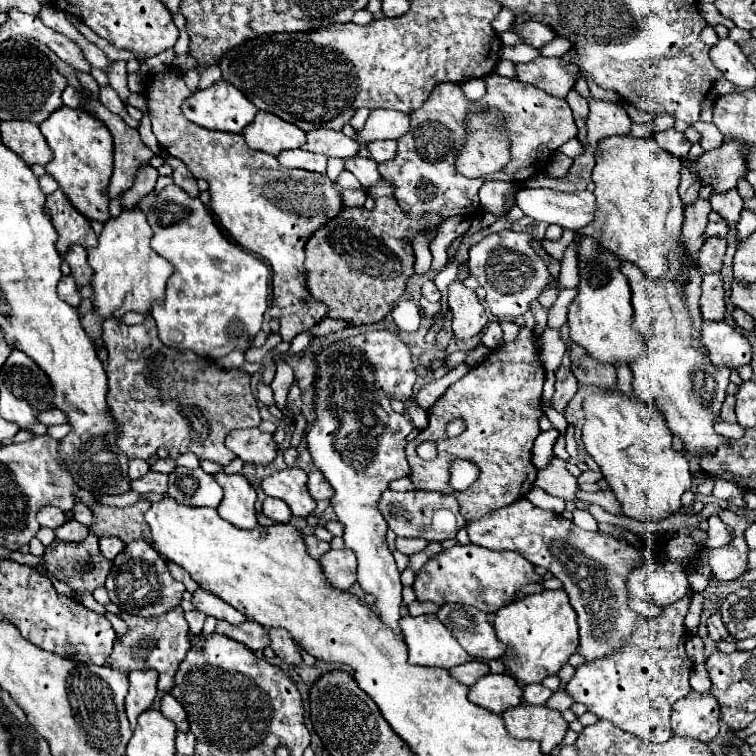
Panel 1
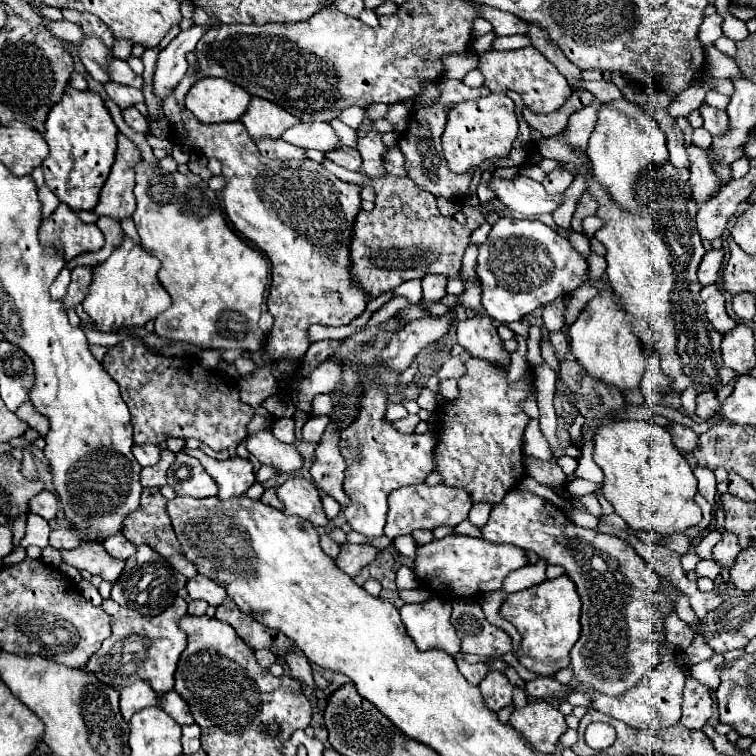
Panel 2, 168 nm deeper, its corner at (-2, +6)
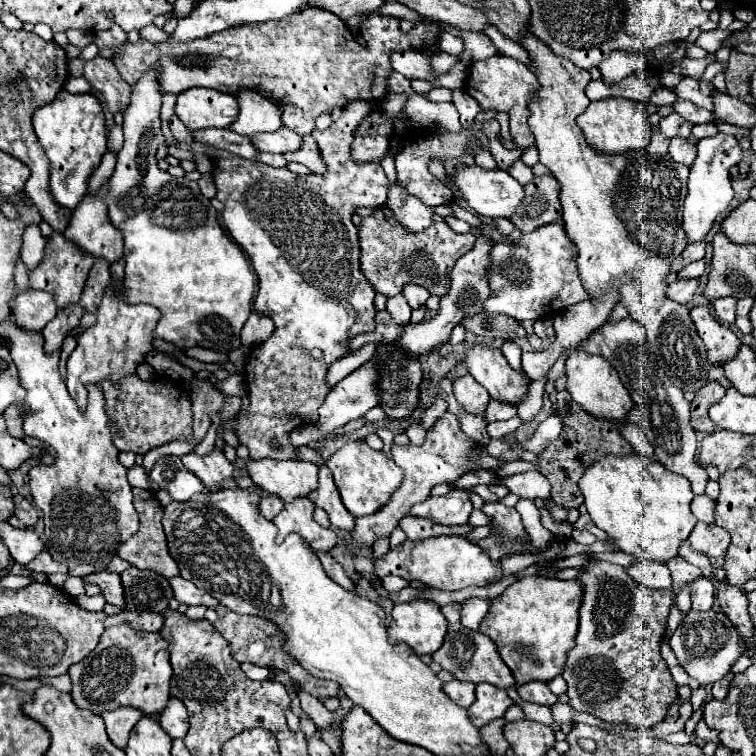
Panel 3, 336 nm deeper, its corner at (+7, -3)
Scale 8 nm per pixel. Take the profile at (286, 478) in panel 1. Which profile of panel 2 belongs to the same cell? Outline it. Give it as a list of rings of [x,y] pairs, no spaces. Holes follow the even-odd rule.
[[[290,475],[284,485],[278,487],[278,497],[284,503],[286,515],[298,515],[312,521],[316,527],[326,527],[330,519],[326,517],[320,501],[320,493],[312,481],[300,475]]]

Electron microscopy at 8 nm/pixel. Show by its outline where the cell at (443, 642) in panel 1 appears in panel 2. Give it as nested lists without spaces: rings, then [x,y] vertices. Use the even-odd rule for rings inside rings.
[[[430,597],[422,603],[408,603],[400,609],[402,623],[420,651],[438,647],[448,655],[460,653],[460,639],[450,623],[452,601]]]

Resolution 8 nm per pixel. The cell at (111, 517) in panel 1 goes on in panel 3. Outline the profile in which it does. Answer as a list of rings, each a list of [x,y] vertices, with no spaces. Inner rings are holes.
[[[133,488],[133,504],[135,504],[135,510],[139,514],[139,530],[137,534],[133,534],[127,542],[123,542],[123,546],[119,546],[117,550],[117,556],[121,556],[123,560],[127,560],[129,564],[141,568],[141,570],[153,570],[153,572],[159,572],[163,574],[167,580],[173,578],[173,576],[179,576],[179,566],[177,562],[171,558],[169,554],[169,548],[167,548],[167,540],[165,540],[165,534],[163,534],[163,526],[161,526],[161,516],[163,516],[163,508],[161,504],[157,502],[155,494],[151,490],[141,490],[141,488]]]

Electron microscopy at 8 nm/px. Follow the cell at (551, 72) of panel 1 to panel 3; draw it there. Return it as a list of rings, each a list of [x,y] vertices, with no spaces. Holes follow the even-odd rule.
[[[495,54],[487,60],[475,62],[469,68],[469,78],[467,78],[467,86],[465,92],[469,96],[473,96],[483,108],[495,108],[499,112],[507,112],[509,114],[509,126],[511,126],[511,136],[515,140],[517,146],[531,146],[535,142],[527,118],[529,118],[529,102],[533,100],[533,94],[539,90],[539,82],[537,76],[519,60],[515,58],[507,58],[501,54]]]

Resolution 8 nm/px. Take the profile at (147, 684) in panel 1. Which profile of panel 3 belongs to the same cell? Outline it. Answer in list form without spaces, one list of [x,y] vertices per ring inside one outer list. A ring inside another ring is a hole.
[[[121,706],[117,710],[111,710],[111,712],[103,714],[103,720],[105,720],[105,726],[107,726],[107,734],[109,734],[111,742],[115,746],[119,746],[119,748],[125,748],[129,732],[133,730],[135,722],[141,716],[143,716],[143,712],[135,710],[131,706]]]

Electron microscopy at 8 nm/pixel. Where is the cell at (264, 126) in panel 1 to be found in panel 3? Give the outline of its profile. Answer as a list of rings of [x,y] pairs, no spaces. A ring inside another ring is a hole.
[[[253,90],[237,92],[239,116],[233,122],[231,130],[241,136],[255,136],[261,132],[275,132],[281,124],[279,108]]]

